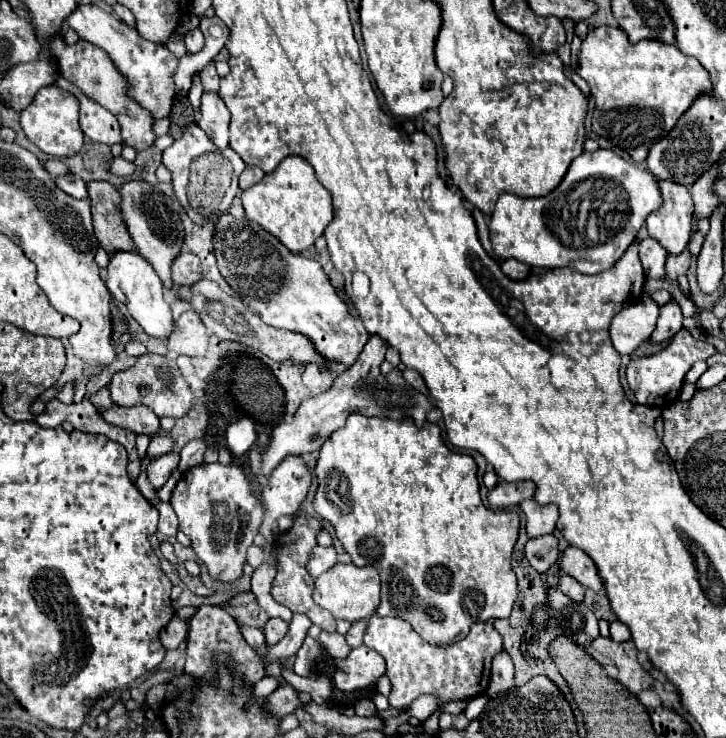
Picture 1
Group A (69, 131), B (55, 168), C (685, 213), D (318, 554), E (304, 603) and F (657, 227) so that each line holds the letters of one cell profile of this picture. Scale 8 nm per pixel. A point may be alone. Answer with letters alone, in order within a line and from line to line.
A
B
C F
D
E

